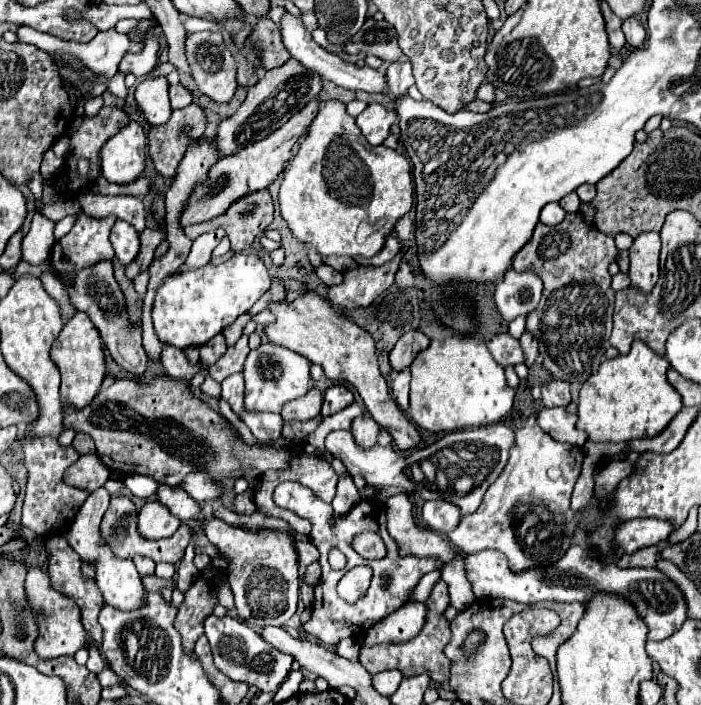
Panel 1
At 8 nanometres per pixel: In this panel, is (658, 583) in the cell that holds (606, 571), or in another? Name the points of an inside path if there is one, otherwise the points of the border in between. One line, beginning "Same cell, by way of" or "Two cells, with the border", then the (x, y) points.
Same cell, by way of (658, 577)

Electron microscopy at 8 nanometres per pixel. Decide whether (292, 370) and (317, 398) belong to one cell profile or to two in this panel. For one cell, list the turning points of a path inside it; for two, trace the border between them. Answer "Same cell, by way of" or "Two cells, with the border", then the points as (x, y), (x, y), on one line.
Two cells, with the border (281, 413), (282, 408), (286, 404), (288, 404), (288, 402), (291, 402), (292, 400), (298, 400), (298, 398), (303, 398), (313, 387)

